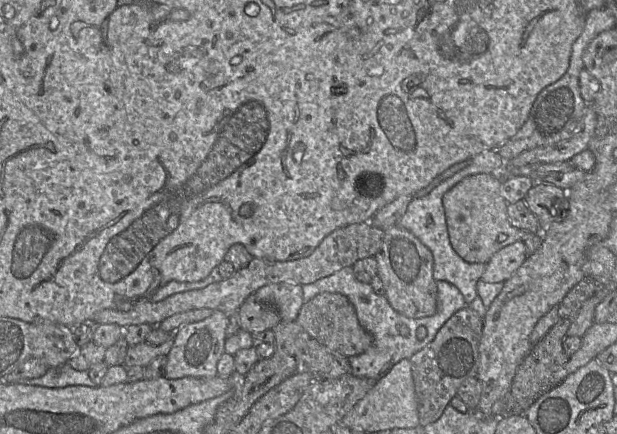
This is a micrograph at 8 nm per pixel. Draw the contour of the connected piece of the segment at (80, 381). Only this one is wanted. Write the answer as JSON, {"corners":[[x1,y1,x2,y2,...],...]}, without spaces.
{"corners":[[68,363,58,368,49,368,41,377,23,379,19,380,17,383,48,388,63,388,72,385,96,387,96,384,90,379,87,371,75,370,69,366]]}

